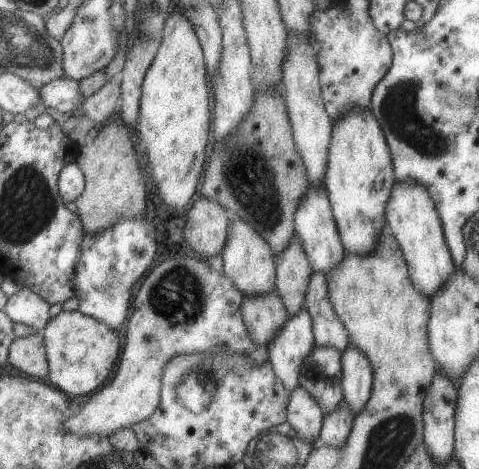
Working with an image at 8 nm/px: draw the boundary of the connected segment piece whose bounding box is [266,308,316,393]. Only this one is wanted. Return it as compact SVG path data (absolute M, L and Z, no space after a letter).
M306 309L289 317L285 325L266 346L273 375L287 393L299 386L299 374L305 358L316 345L312 336L312 321Z

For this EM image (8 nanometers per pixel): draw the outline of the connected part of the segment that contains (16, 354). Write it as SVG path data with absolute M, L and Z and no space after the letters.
M41 332L27 337L16 337L10 345L8 364L12 371L33 380L48 378L46 353Z

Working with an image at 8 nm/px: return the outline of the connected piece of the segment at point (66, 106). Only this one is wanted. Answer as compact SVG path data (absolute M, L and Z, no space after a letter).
M68 77L54 79L37 90L40 103L45 108L55 109L61 113L73 112L84 102L78 82Z

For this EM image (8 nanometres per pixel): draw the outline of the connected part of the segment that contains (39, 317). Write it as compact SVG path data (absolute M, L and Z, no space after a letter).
M21 287L8 297L3 313L15 323L22 323L30 328L41 331L50 320L47 302L44 302L31 290Z

